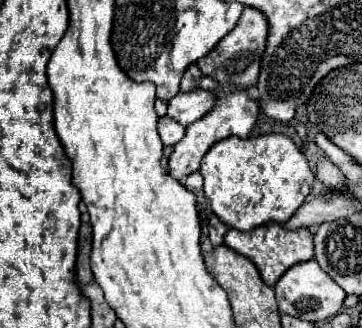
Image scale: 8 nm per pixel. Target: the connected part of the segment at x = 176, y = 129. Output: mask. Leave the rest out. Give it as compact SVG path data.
M163 116L159 118L159 136L165 146L175 146L185 136L185 128L179 126L179 122Z

